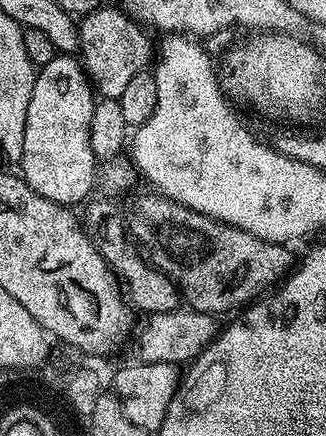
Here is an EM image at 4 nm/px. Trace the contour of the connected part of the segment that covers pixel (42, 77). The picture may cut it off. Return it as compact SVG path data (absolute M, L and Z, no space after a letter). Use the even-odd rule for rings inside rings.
M58 53L55 54L52 61L48 61L48 65L37 68L32 85L32 101L28 101L28 121L24 125L24 153L20 160L20 166L22 166L20 175L21 178L25 179L28 186L36 193L40 193L40 197L48 197L48 201L63 205L75 205L74 203L78 202L81 204L91 198L90 190L94 187L94 166L96 166L96 160L92 153L92 141L88 141L88 125L92 125L92 109L96 102L96 92L83 68L83 64L74 58L75 56L70 53Z

